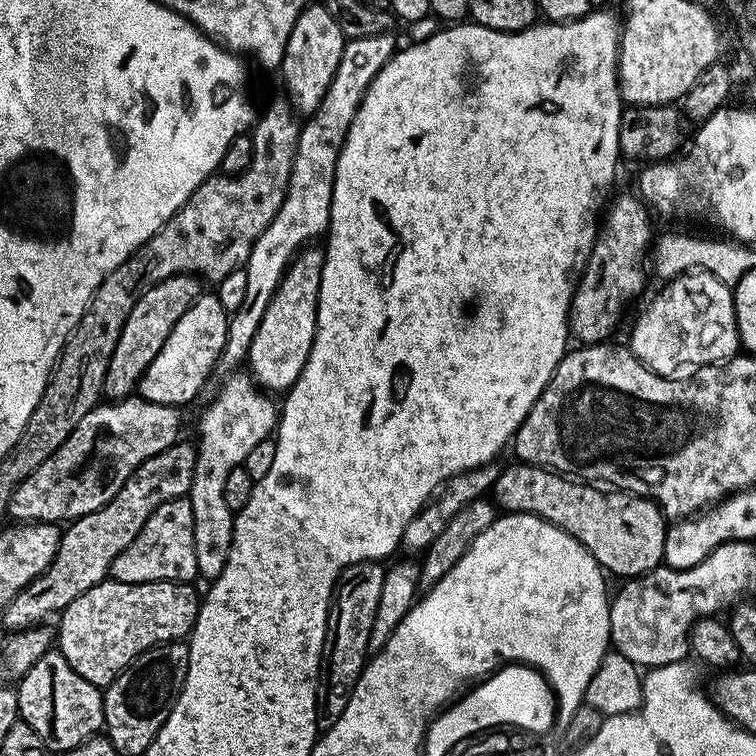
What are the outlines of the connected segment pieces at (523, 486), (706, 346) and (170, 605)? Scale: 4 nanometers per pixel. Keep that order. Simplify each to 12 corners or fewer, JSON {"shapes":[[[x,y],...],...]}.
{"shapes":[[[539,464],[500,468],[497,509],[540,516],[605,573],[661,567],[661,505]],[[676,276],[626,340],[659,376],[731,360],[733,289]],[[106,578],[59,613],[58,651],[103,690],[183,641],[201,593]]]}

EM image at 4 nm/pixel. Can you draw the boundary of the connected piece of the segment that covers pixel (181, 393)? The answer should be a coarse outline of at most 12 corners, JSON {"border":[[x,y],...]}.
{"border":[[201,294],[138,385],[185,406],[216,371],[229,313]]}

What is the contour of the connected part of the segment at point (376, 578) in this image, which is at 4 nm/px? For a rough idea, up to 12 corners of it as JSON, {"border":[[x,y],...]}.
{"border":[[385,565],[342,570],[316,679],[317,729],[342,718],[369,659]]}

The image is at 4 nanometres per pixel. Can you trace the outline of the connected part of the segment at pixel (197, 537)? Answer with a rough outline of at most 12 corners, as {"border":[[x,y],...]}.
{"border":[[237,370],[200,416],[190,493],[199,579],[222,574],[226,477],[278,427],[277,401]]}

